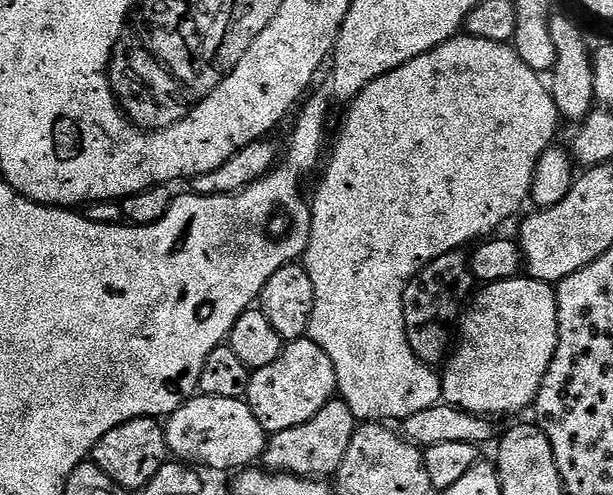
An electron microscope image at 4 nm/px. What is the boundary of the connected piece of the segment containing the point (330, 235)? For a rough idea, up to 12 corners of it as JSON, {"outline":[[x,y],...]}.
{"outline":[[506,43],[370,81],[311,196],[307,338],[358,421],[437,406],[404,291],[562,124]]}

